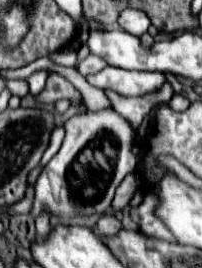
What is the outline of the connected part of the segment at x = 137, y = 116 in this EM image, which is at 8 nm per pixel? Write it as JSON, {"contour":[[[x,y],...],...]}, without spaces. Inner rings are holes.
{"contour":[[[166,82],[159,91],[145,95],[145,97],[123,97],[111,91],[105,91],[113,103],[113,109],[117,111],[127,123],[133,127],[135,137],[133,137],[133,147],[137,145],[137,131],[143,119],[149,115],[149,111],[160,102],[168,102],[174,95],[172,86]]]}

